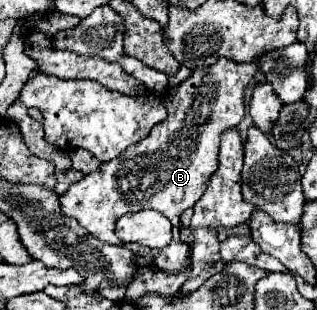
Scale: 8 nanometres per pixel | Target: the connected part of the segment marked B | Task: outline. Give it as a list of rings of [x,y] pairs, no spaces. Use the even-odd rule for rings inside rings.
[[[218,58],[212,66],[194,68],[180,86],[168,90],[164,100],[168,120],[156,124],[144,140],[128,146],[116,160],[102,162],[98,170],[86,174],[80,182],[74,182],[64,194],[60,194],[62,214],[74,218],[94,238],[108,244],[122,244],[164,272],[178,274],[188,268],[190,250],[178,238],[180,214],[202,196],[208,176],[216,170],[220,134],[238,126],[242,120],[246,110],[244,92],[256,72],[256,62],[234,62],[228,58]],[[146,208],[162,212],[174,226],[174,242],[164,250],[124,244],[118,236],[114,236],[114,226],[120,216]]]

